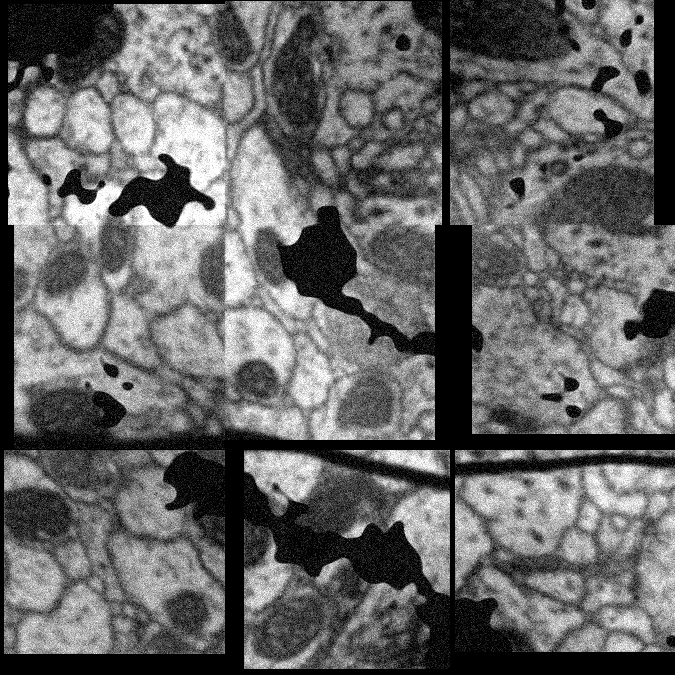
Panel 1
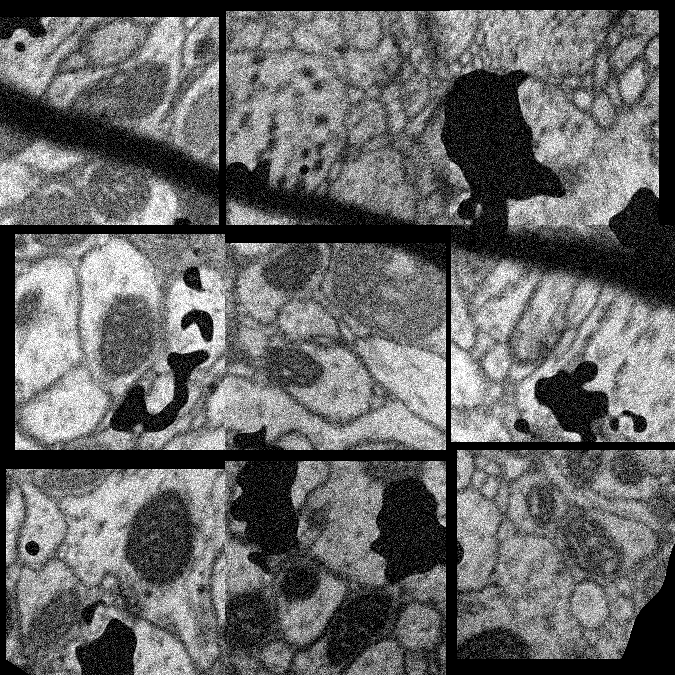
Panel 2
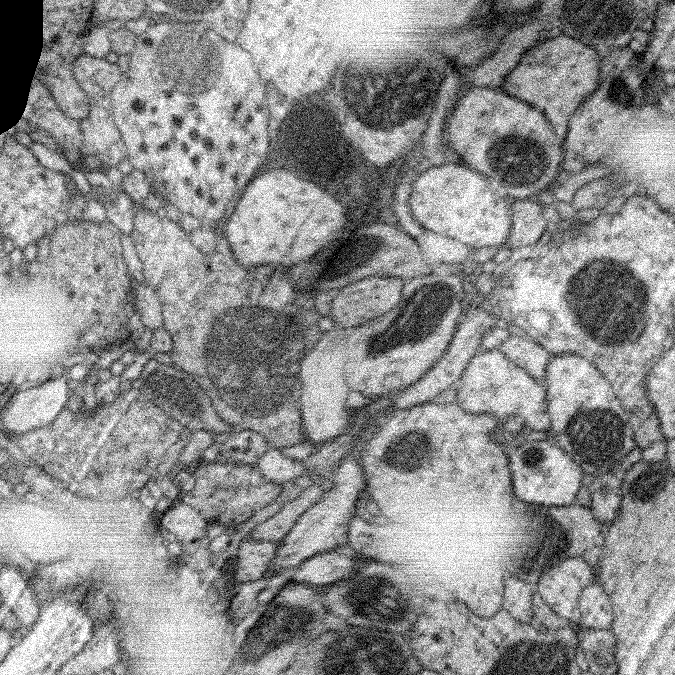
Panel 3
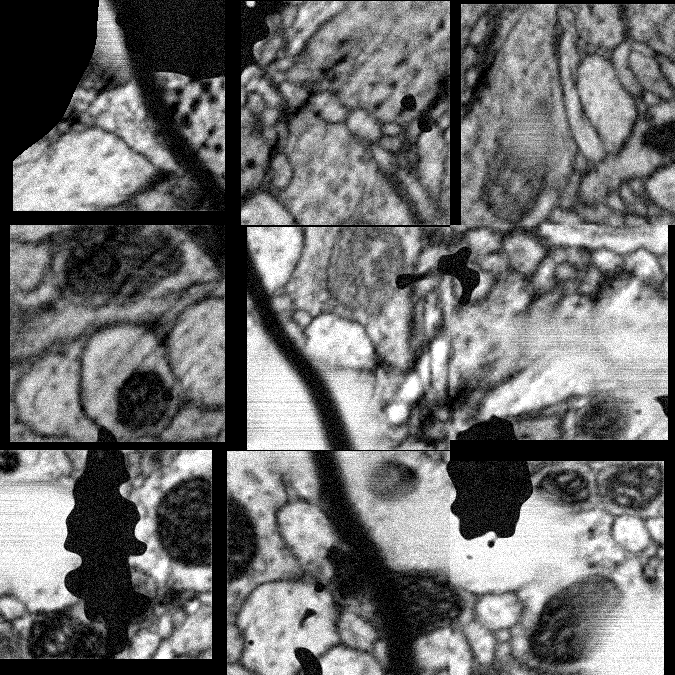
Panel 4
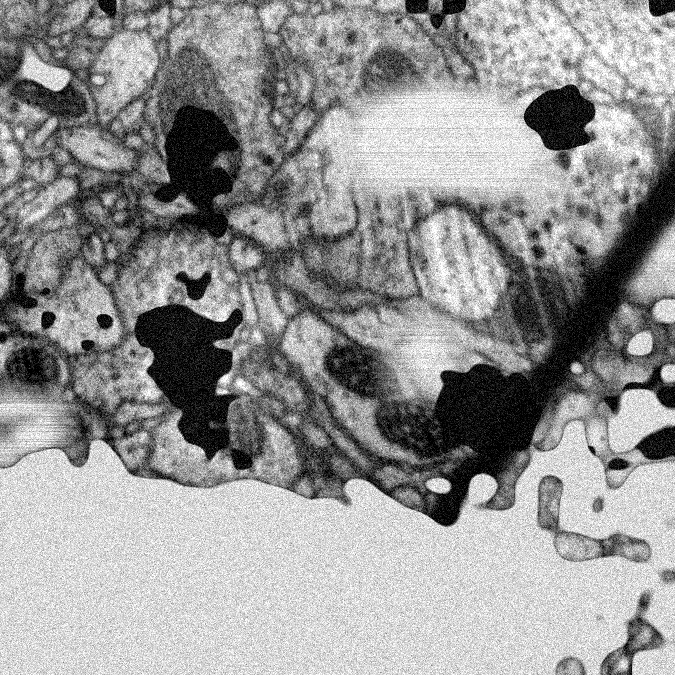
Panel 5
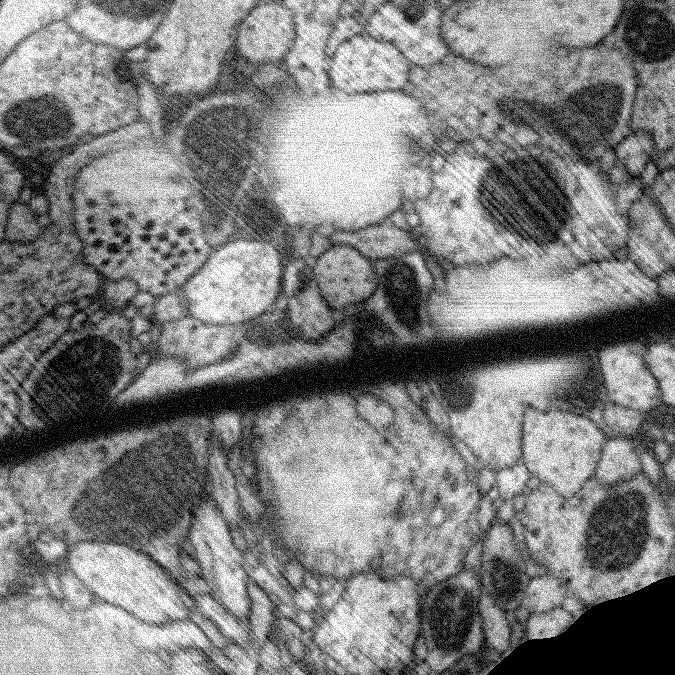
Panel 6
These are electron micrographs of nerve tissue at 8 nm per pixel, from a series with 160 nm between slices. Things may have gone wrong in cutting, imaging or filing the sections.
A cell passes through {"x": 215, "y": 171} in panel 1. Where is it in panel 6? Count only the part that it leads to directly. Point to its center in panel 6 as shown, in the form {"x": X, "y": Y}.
{"x": 568, "y": 452}

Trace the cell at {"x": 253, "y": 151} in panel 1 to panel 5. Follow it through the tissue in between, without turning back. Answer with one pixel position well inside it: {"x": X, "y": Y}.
{"x": 379, "y": 326}

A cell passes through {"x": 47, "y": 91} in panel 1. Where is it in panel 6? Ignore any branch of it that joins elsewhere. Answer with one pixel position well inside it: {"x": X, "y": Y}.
{"x": 672, "y": 371}

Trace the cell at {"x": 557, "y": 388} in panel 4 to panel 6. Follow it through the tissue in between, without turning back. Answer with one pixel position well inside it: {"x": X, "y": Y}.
{"x": 375, "y": 633}

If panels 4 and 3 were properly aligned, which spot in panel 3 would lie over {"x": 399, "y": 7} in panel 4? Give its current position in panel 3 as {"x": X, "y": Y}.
{"x": 57, "y": 260}

